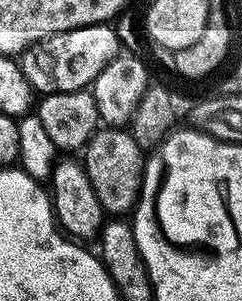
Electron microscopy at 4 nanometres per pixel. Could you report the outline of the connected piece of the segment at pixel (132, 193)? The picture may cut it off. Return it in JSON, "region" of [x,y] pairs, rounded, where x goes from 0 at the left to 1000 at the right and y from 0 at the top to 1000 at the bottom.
{"region":[[[426,422],[376,455],[339,522],[360,591],[368,608],[384,608],[384,635],[401,635],[401,661],[417,674],[430,711],[537,711],[574,674],[574,648],[591,638],[599,598],[591,578],[599,502],[566,488],[566,462],[550,462],[550,449],[521,425]]]}

